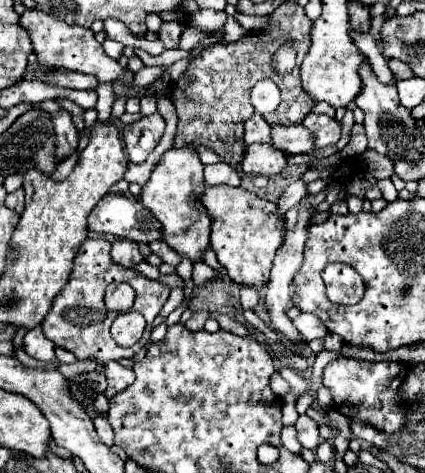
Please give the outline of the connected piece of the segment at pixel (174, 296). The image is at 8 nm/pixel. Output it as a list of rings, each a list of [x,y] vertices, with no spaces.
[[[172,288],[170,297],[162,307],[160,314],[153,322],[154,327],[165,322],[165,319],[169,316],[169,314],[173,312],[178,306],[180,306],[183,299],[184,299],[183,291],[180,290],[179,288]]]

